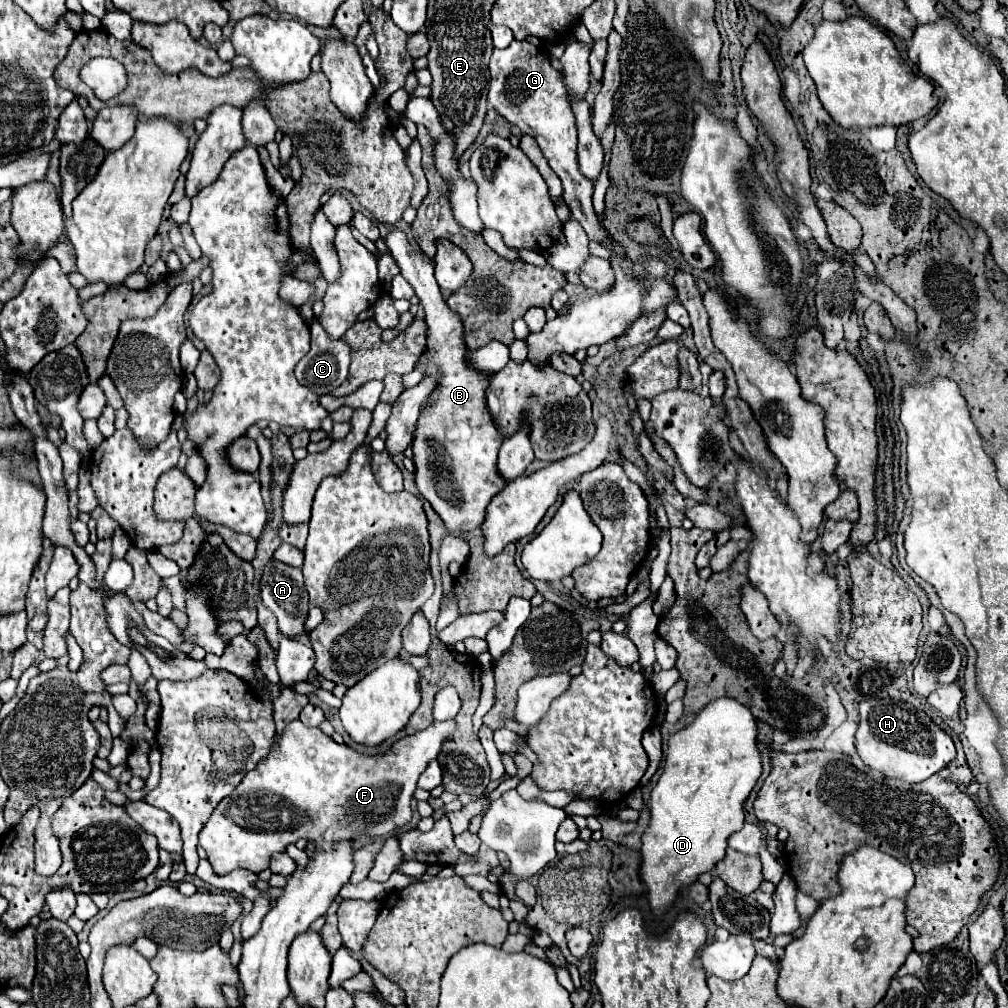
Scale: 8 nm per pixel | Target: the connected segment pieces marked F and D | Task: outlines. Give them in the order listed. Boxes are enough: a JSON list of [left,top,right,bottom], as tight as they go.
[[200,720,456,874],[642,696,762,914]]

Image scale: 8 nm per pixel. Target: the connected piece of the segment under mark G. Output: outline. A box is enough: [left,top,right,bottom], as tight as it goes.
[488,40,604,240]

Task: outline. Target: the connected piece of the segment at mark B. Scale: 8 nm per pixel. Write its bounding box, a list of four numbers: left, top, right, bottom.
[386,230,504,532]

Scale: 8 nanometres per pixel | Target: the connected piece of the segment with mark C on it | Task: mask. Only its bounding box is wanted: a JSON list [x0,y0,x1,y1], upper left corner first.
[296,318,350,394]

